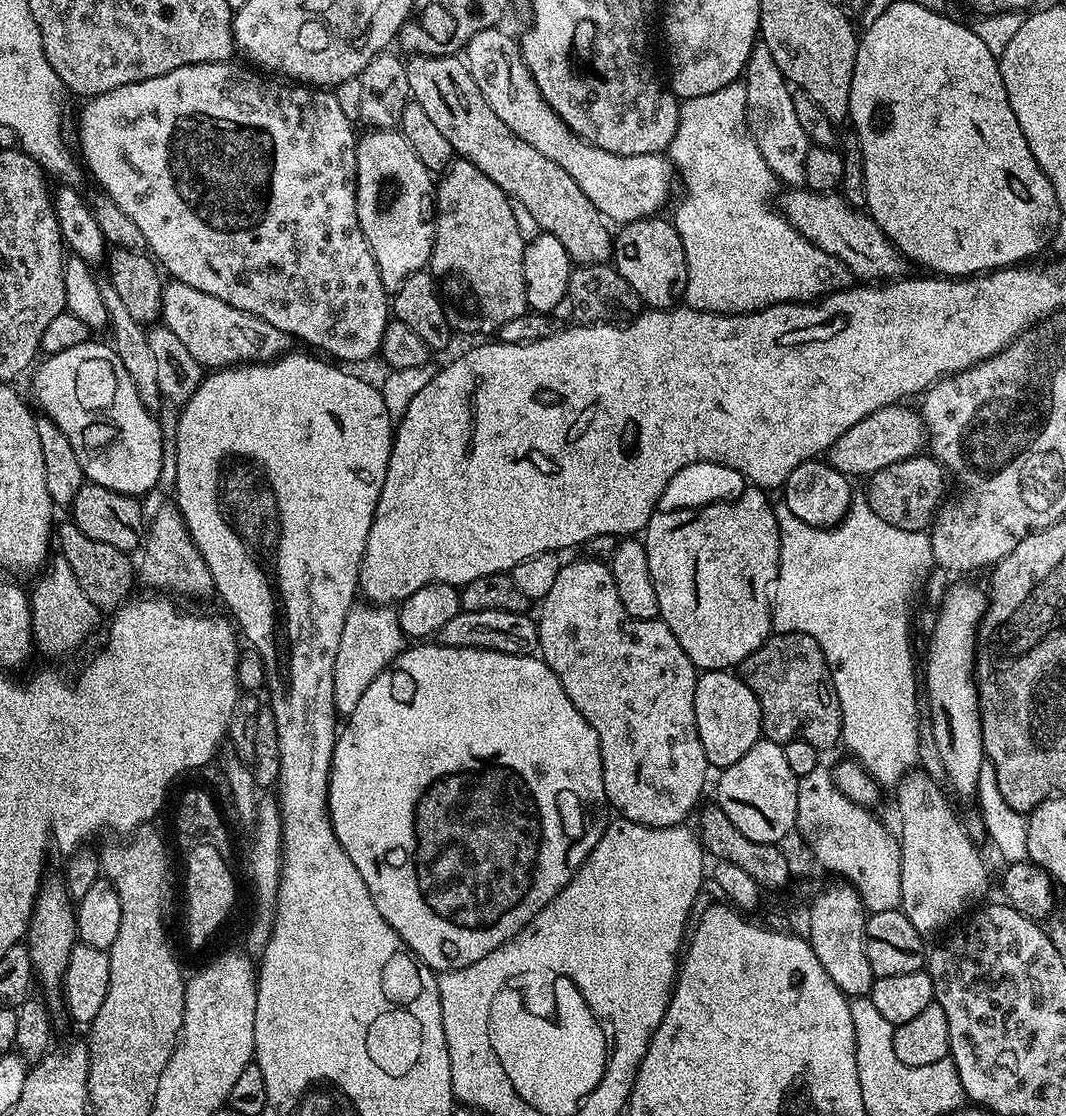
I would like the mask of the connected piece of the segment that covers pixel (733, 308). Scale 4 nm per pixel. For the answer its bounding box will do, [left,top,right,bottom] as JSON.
[667,79,854,314]

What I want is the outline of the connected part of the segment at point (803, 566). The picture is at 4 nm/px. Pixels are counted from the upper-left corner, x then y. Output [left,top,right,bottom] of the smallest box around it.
[772,499,936,786]

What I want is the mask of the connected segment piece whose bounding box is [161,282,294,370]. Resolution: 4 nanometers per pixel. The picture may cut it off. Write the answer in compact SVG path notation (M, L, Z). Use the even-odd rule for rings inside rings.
M165 283L161 315L163 327L174 330L175 336L205 370L219 370L241 364L262 364L285 355L294 344L293 337L270 326L270 322L254 314L246 314L222 302L222 298L202 294L202 290L194 290L194 286L185 284Z

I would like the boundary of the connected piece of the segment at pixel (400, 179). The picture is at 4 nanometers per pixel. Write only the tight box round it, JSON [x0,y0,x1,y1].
[356,130,434,290]

